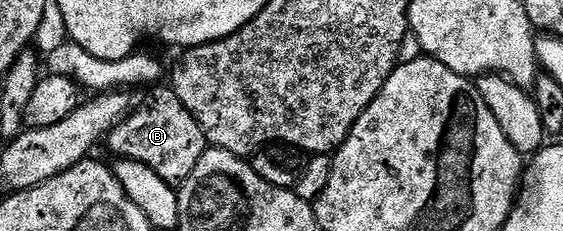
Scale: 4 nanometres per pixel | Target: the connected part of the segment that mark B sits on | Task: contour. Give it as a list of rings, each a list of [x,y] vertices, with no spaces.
[[[153,87],[149,91],[153,92],[141,104],[139,101],[123,122],[114,126],[114,130],[106,137],[106,145],[113,152],[113,157],[142,162],[167,184],[179,186],[186,178],[190,178],[190,170],[198,166],[198,158],[202,158],[209,142],[194,114],[182,106],[178,94],[171,87],[162,87]]]

